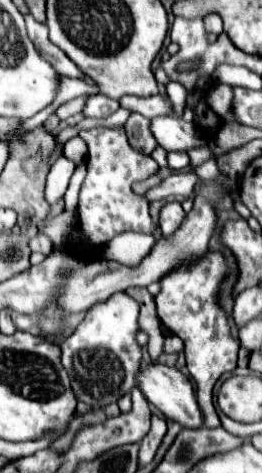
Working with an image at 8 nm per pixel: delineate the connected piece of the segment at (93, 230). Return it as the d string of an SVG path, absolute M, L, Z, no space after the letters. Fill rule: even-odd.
M93 127L79 131L79 137L87 143L87 177L79 191L78 224L73 229L73 237L67 241L67 253L79 261L89 261L97 259L117 233L137 231L153 235L157 231L157 223L149 213L149 201L133 193L133 183L157 175L159 165L151 155L139 153L129 145L125 127Z

